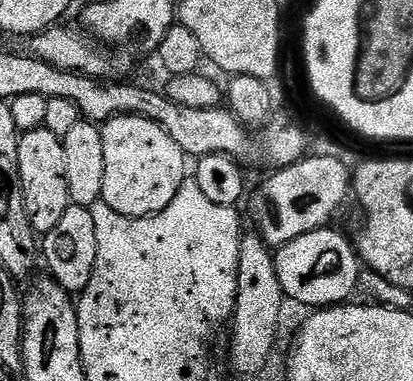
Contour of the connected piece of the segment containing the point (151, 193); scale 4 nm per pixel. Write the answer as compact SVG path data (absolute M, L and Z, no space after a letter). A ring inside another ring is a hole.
M117 116L101 125L104 138L104 190L101 203L125 216L154 216L176 198L188 176L188 157L156 122Z

